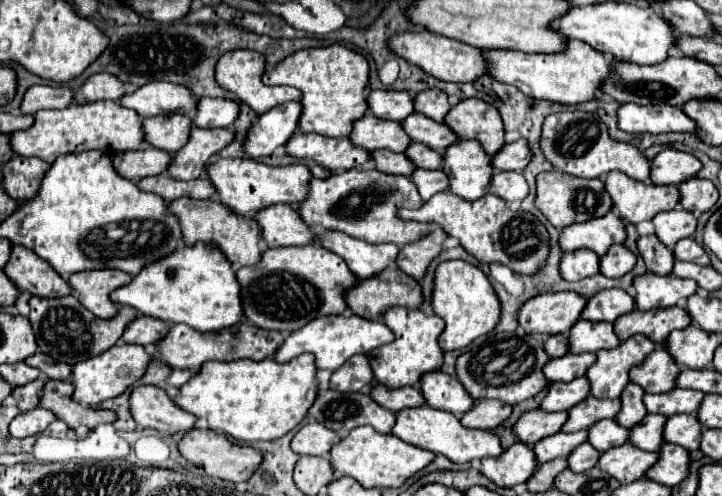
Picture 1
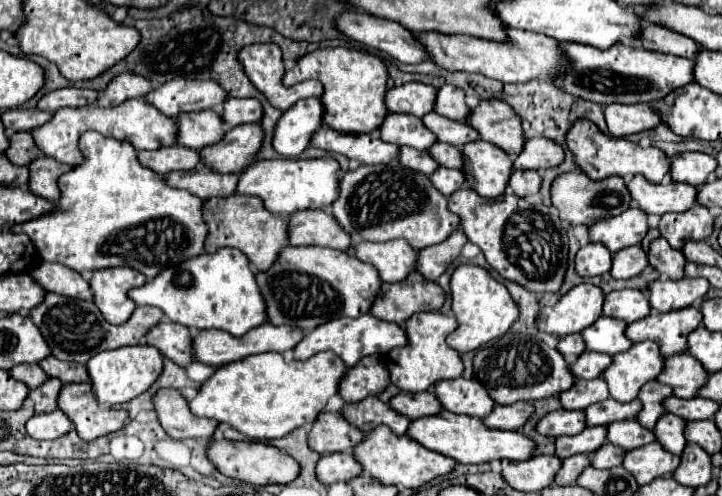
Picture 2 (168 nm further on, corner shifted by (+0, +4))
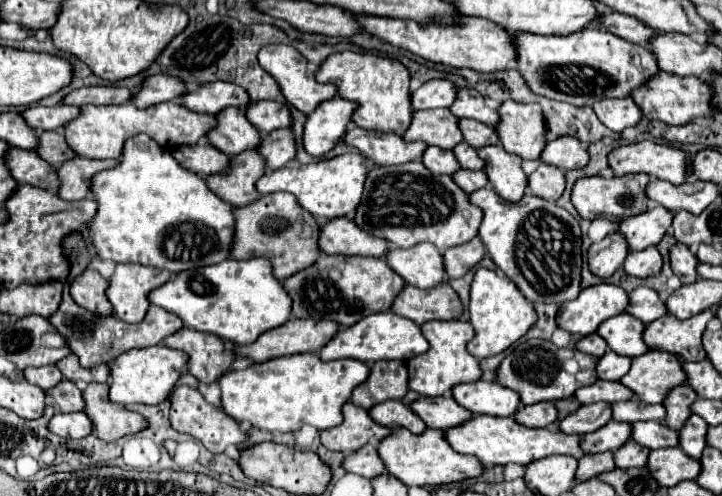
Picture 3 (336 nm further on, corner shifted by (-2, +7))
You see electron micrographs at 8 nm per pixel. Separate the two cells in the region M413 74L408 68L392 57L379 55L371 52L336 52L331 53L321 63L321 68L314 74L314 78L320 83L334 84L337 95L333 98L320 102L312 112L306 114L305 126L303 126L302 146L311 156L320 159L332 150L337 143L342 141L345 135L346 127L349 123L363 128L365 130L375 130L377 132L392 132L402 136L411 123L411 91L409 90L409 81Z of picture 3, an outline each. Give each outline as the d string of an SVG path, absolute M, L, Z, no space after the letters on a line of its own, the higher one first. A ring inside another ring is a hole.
M336 52L331 53L321 63L321 68L314 74L314 78L320 83L334 84L337 90L337 96L350 100L355 103L356 108L351 115L353 125L365 130L375 130L377 132L392 132L402 136L411 123L411 91L409 90L409 81L413 74L408 68L392 57L379 55L371 52Z
M335 95L333 98L320 102L312 112L306 114L305 126L303 126L302 146L311 156L320 159L332 150L337 143L342 141L346 127L352 123L351 115L356 108L355 103Z

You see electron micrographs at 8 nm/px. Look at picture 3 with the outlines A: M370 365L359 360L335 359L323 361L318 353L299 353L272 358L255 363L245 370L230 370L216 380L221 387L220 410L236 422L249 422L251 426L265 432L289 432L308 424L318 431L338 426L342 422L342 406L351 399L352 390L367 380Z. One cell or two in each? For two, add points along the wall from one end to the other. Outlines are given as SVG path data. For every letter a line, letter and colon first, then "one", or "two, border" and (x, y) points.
A: one

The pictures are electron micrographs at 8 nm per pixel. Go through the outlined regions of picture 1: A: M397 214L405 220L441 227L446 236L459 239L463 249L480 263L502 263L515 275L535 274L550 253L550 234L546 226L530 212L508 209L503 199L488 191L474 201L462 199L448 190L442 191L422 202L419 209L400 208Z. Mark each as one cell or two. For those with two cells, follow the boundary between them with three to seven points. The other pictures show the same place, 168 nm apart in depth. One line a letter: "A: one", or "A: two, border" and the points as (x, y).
A: one

